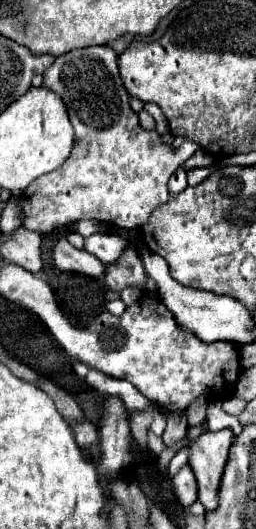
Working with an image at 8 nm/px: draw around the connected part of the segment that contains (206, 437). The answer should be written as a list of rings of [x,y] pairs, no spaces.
[[[222,429],[218,433],[206,431],[190,447],[190,467],[198,479],[198,501],[206,507],[206,511],[216,509],[220,477],[224,473],[224,465],[228,463],[228,451],[232,447],[234,435],[230,429]]]

